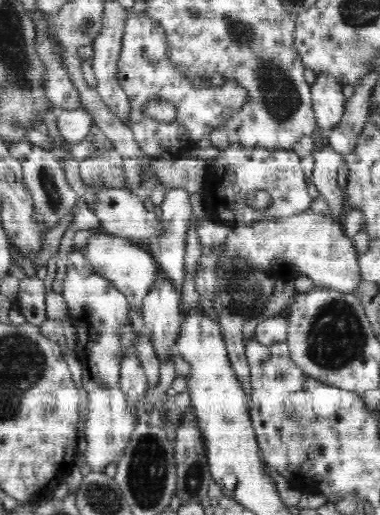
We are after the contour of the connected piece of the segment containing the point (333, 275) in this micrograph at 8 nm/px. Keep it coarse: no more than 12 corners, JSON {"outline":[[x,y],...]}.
{"outline":[[310,210],[239,225],[198,259],[202,302],[214,266],[243,258],[270,279],[308,276],[353,293],[359,256],[344,224]]}

